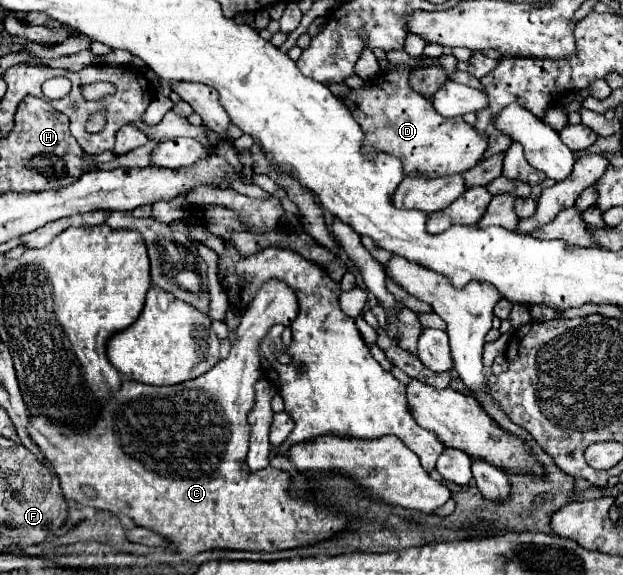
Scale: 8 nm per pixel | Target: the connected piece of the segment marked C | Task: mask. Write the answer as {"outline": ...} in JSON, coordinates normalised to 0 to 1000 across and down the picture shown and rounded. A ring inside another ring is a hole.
{"outline":[[[437,483],[411,508],[408,525],[401,525],[392,539],[366,623],[350,626],[350,633],[343,633],[343,640],[331,650],[279,671],[241,671],[199,661],[196,675],[167,703],[157,734],[144,748],[116,748],[93,737],[87,741],[74,727],[48,727],[45,751],[90,817],[96,845],[103,842],[103,863],[135,880],[202,894],[222,915],[244,918],[247,925],[266,932],[279,946],[279,957],[292,963],[315,963],[340,953],[440,960],[498,950],[546,925],[555,911],[549,894],[517,887],[488,866],[462,863],[465,824],[437,810],[404,824],[395,817],[401,751],[395,723],[411,699],[408,668],[421,654],[414,609],[437,567],[462,567],[475,546],[475,511],[459,490]],[[485,897],[498,904],[498,918],[491,925],[475,922],[475,904]]]}

